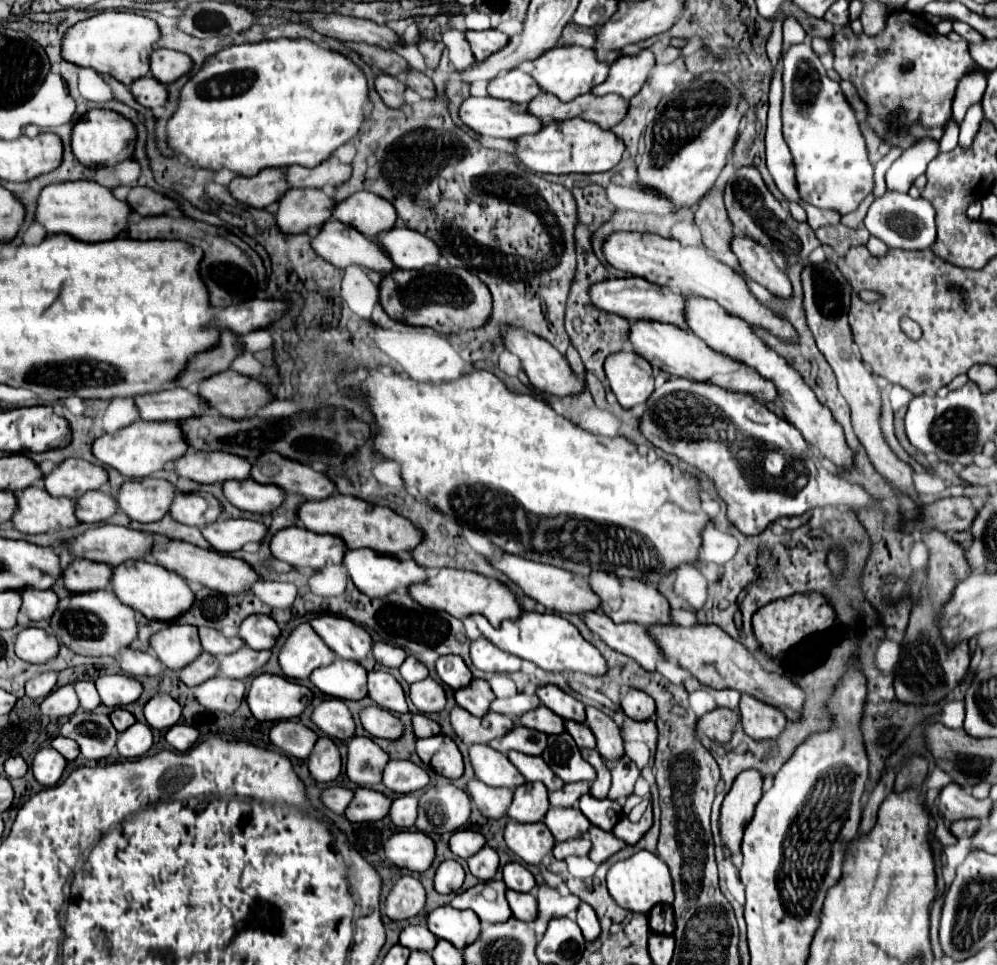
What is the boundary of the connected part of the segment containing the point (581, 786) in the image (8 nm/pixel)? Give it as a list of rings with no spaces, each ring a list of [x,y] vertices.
[[[587,780],[581,782],[567,782],[561,790],[555,790],[549,794],[549,802],[551,806],[575,806],[575,802],[579,800],[579,796],[587,794],[591,788],[591,784]]]

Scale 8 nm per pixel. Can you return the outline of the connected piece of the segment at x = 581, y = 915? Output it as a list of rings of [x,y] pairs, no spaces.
[[[581,904],[577,908],[577,924],[585,936],[585,940],[595,940],[599,936],[599,920],[595,916],[595,910],[589,904]]]

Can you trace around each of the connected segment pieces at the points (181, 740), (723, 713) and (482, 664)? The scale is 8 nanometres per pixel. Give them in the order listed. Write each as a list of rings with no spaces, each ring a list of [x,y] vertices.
[[[175,724],[173,728],[167,730],[165,740],[177,750],[177,752],[187,752],[191,748],[191,742],[195,742],[199,736],[199,732],[193,726],[185,726],[185,724]]]
[[[715,708],[707,714],[703,714],[701,718],[697,718],[695,730],[699,734],[705,734],[711,740],[727,742],[731,738],[731,730],[733,730],[735,720],[737,720],[737,716],[729,708]]]
[[[483,636],[471,642],[471,660],[483,672],[517,672],[521,666],[521,658],[499,650]]]

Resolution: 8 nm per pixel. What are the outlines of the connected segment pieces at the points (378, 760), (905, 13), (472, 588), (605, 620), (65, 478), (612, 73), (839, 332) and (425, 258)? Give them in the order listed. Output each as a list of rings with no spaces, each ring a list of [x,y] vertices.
[[[353,736],[347,744],[347,776],[359,786],[381,782],[387,760],[389,756],[369,736]]]
[[[893,10],[887,16],[885,28],[873,38],[865,34],[855,34],[849,26],[833,34],[833,46],[831,46],[835,56],[833,68],[843,80],[849,80],[857,88],[861,100],[867,104],[867,116],[863,124],[879,140],[885,140],[889,142],[891,148],[897,146],[903,152],[921,138],[931,140],[943,138],[951,118],[951,102],[955,88],[965,74],[975,70],[975,62],[969,56],[965,40],[951,42],[947,36],[941,36],[931,22],[925,20],[927,18],[923,16],[913,16],[909,10]]]
[[[441,568],[437,576],[431,576],[425,582],[411,584],[407,592],[413,600],[417,600],[417,604],[425,604],[425,608],[449,612],[451,616],[461,618],[461,620],[477,612],[477,614],[483,614],[493,626],[499,626],[503,620],[513,620],[519,614],[519,602],[515,600],[513,592],[507,586],[503,586],[495,578],[487,578],[475,572],[467,572],[467,570]]]
[[[593,610],[583,614],[583,622],[609,648],[633,658],[649,672],[653,672],[657,660],[663,658],[655,640],[647,634],[647,628],[641,624],[615,624],[609,616]]]
[[[69,458],[57,464],[55,470],[45,474],[43,486],[53,496],[75,498],[89,490],[107,490],[107,474],[101,466],[85,460]]]
[[[641,50],[637,56],[619,56],[611,64],[607,80],[597,88],[593,88],[591,94],[595,96],[617,94],[623,100],[631,100],[645,84],[653,64],[655,64],[655,58],[649,50]]]
[[[805,260],[803,262],[803,272],[801,272],[801,282],[803,282],[803,308],[805,308],[809,330],[813,332],[817,348],[821,350],[825,360],[831,364],[831,368],[837,376],[839,392],[843,394],[843,398],[851,406],[851,420],[853,420],[853,428],[855,428],[855,434],[857,434],[859,442],[865,446],[865,450],[869,454],[869,460],[873,462],[877,472],[887,482],[891,482],[897,490],[909,494],[915,500],[915,488],[913,488],[913,480],[911,480],[913,470],[911,470],[909,464],[901,462],[891,452],[891,448],[887,446],[887,442],[881,436],[881,428],[879,428],[879,408],[881,408],[879,388],[877,388],[877,382],[875,382],[871,370],[863,364],[861,358],[857,358],[857,352],[855,352],[855,346],[853,346],[851,326],[847,322],[851,292],[853,292],[849,280],[841,274],[841,270],[831,260],[823,260],[821,264],[811,264],[809,260]]]
[[[403,224],[393,226],[377,236],[377,244],[391,258],[397,268],[423,268],[439,260],[439,248],[427,236],[405,228]]]

